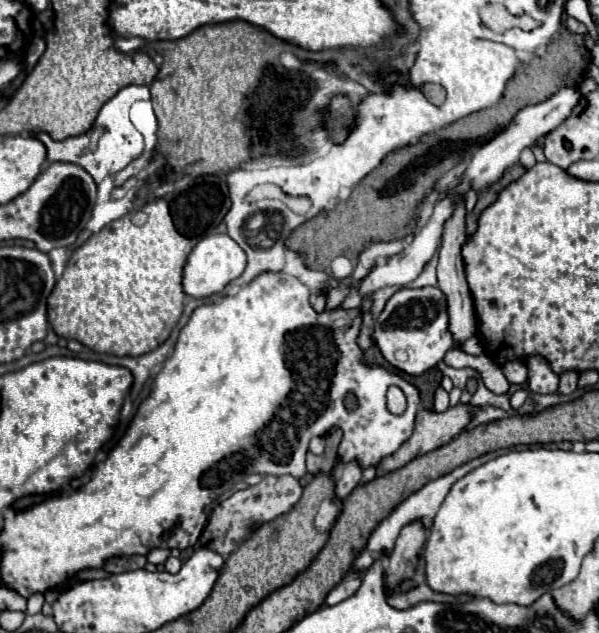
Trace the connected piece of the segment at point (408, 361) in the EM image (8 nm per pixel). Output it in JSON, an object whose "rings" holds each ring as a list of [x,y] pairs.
{"rings":[[[436,286],[426,288],[402,288],[398,290],[386,304],[384,312],[378,316],[378,324],[374,330],[374,340],[382,352],[382,356],[404,370],[410,376],[420,376],[428,368],[436,366],[444,354],[452,348],[460,348],[466,354],[482,354],[482,344],[478,338],[466,340],[466,344],[454,344],[454,336],[448,330],[448,312],[446,312],[446,296]]]}

